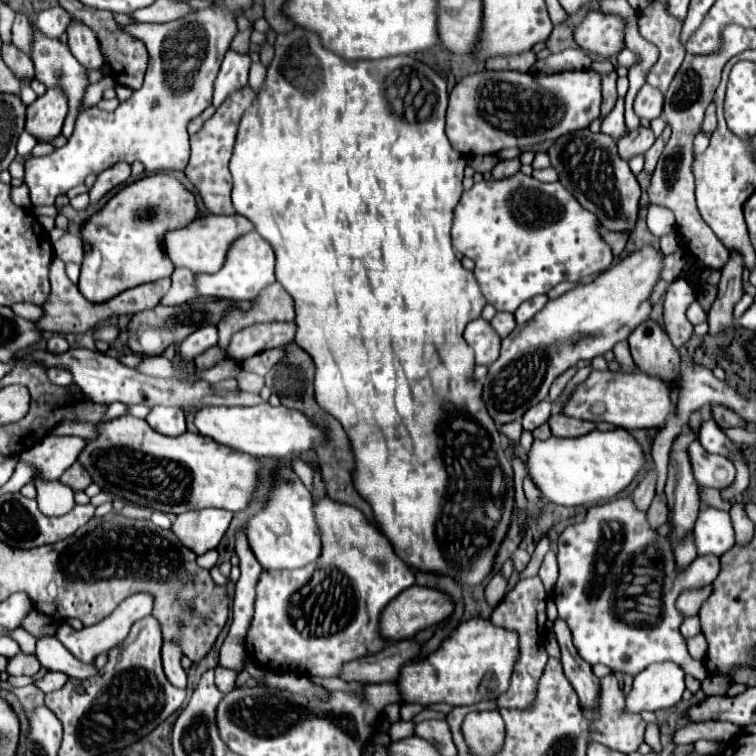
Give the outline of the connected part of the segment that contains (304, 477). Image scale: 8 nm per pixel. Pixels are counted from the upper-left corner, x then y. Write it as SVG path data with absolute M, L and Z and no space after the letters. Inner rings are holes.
M292 455L292 465L296 474L302 480L304 485L310 490L313 490L313 471L312 469L301 459L299 455Z

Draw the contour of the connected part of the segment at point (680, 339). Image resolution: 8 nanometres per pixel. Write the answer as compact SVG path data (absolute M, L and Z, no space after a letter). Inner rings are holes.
M680 279L682 285L670 285L664 299L664 329L674 343L682 347L692 335L692 323L686 319L686 309L696 301L698 291L694 285L688 285Z

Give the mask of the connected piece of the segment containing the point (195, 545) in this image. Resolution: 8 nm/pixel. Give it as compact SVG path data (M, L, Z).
M224 509L188 511L176 517L172 531L188 549L192 549L196 555L204 555L206 551L218 547L230 521L232 513Z

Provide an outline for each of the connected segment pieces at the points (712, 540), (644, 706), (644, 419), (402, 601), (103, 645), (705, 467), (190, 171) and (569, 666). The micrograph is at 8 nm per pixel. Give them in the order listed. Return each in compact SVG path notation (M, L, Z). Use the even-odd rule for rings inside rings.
M706 507L700 511L693 534L698 555L712 553L720 557L736 543L730 515L716 507Z
M654 663L634 677L632 689L626 693L626 713L658 711L674 707L684 693L684 671L670 663Z
M592 371L590 377L576 387L568 405L562 413L584 419L584 421L606 421L616 427L624 427L628 431L634 429L660 429L670 413L676 411L676 403L672 401L672 385L660 381L658 377L646 377L646 373L612 373L612 371ZM604 405L600 413L598 407Z
M412 585L408 587L404 593L400 593L386 609L384 615L380 619L380 631L384 637L388 637L388 641L392 639L410 639L414 637L418 631L432 627L440 621L444 621L446 617L450 617L456 609L456 603L452 601L452 597L448 597L448 593L438 591L438 589L430 589L430 587L420 587L420 585Z
M136 593L136 595L130 595L128 599L124 599L124 601L114 609L112 615L108 615L106 619L102 619L102 621L96 623L96 625L90 625L90 627L84 627L84 629L76 631L76 629L70 627L68 623L62 623L62 625L58 627L58 631L56 631L56 637L58 637L58 641L60 641L76 659L80 659L82 663L94 663L94 659L96 659L98 655L108 653L112 647L120 645L120 643L128 637L130 627L132 627L136 621L148 617L150 611L152 611L152 595L148 595L148 593Z
M698 439L692 441L692 445L688 447L688 455L690 455L694 477L702 487L724 489L734 481L736 477L734 463L728 461L726 457L718 457L704 451Z
M250 87L232 93L224 101L224 105L220 105L216 109L214 117L210 121L206 121L204 127L196 135L190 137L192 155L190 155L190 161L188 161L188 167L186 167L186 175L198 187L198 191L200 191L206 207L210 209L210 213L218 213L218 215L232 213L232 203L230 203L232 177L230 177L230 171L228 171L228 161L230 161L230 155L232 155L240 117L252 105L252 99L254 99L254 93L252 93Z
M556 619L554 633L558 639L558 645L562 649L562 665L564 673L578 693L580 709L588 721L598 719L598 701L600 701L600 679L592 673L592 665L586 663L582 657L578 657L576 647L572 645L572 633L568 625L562 619Z

